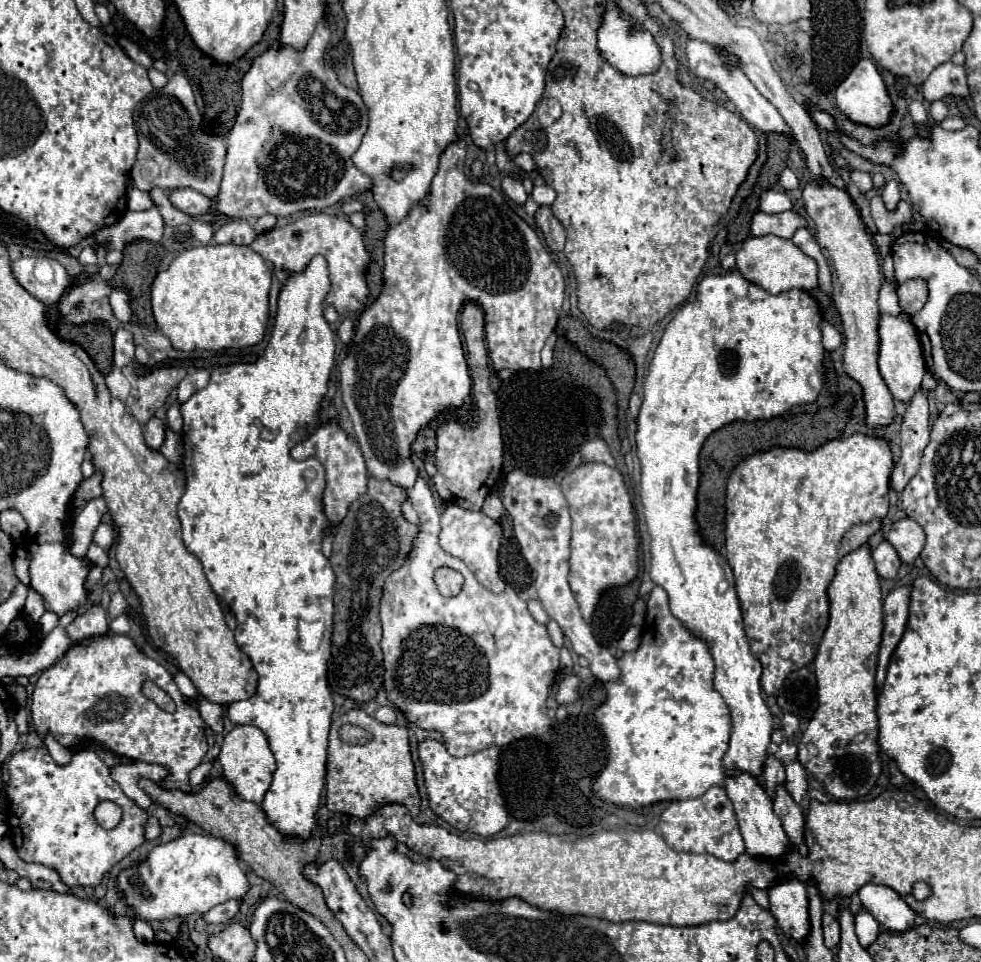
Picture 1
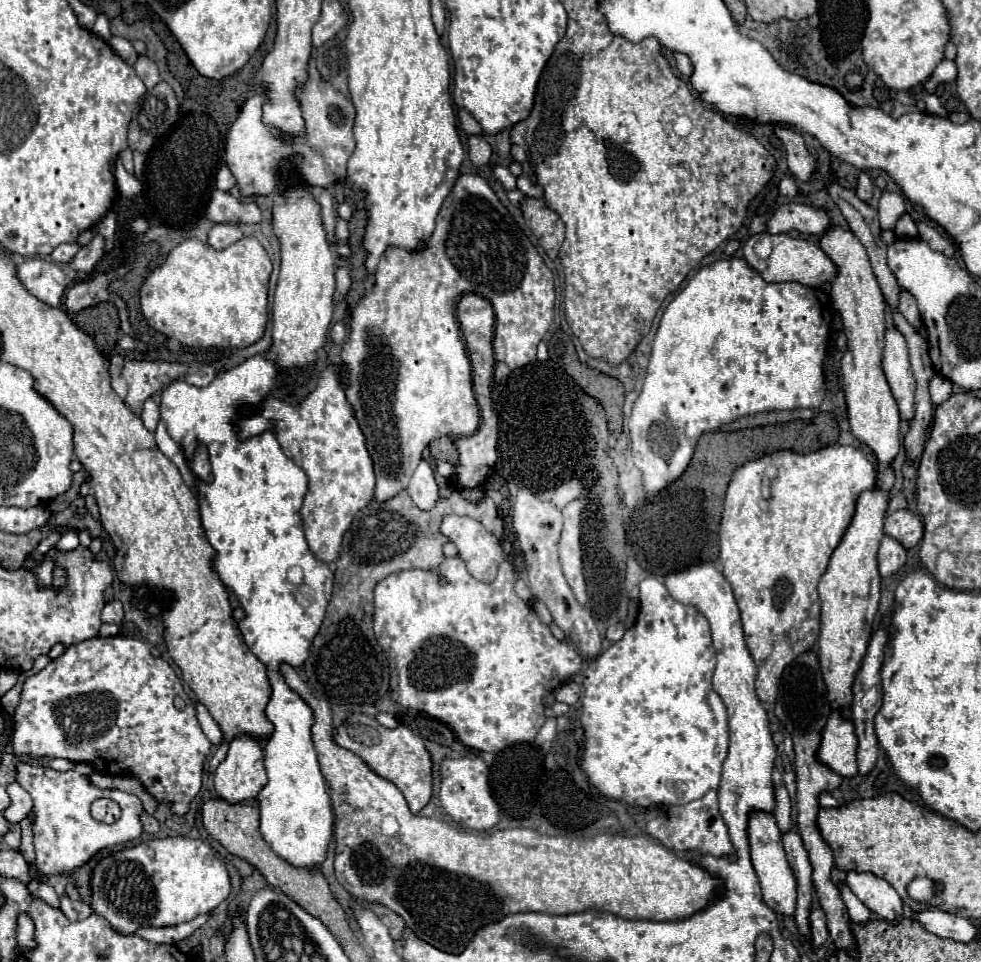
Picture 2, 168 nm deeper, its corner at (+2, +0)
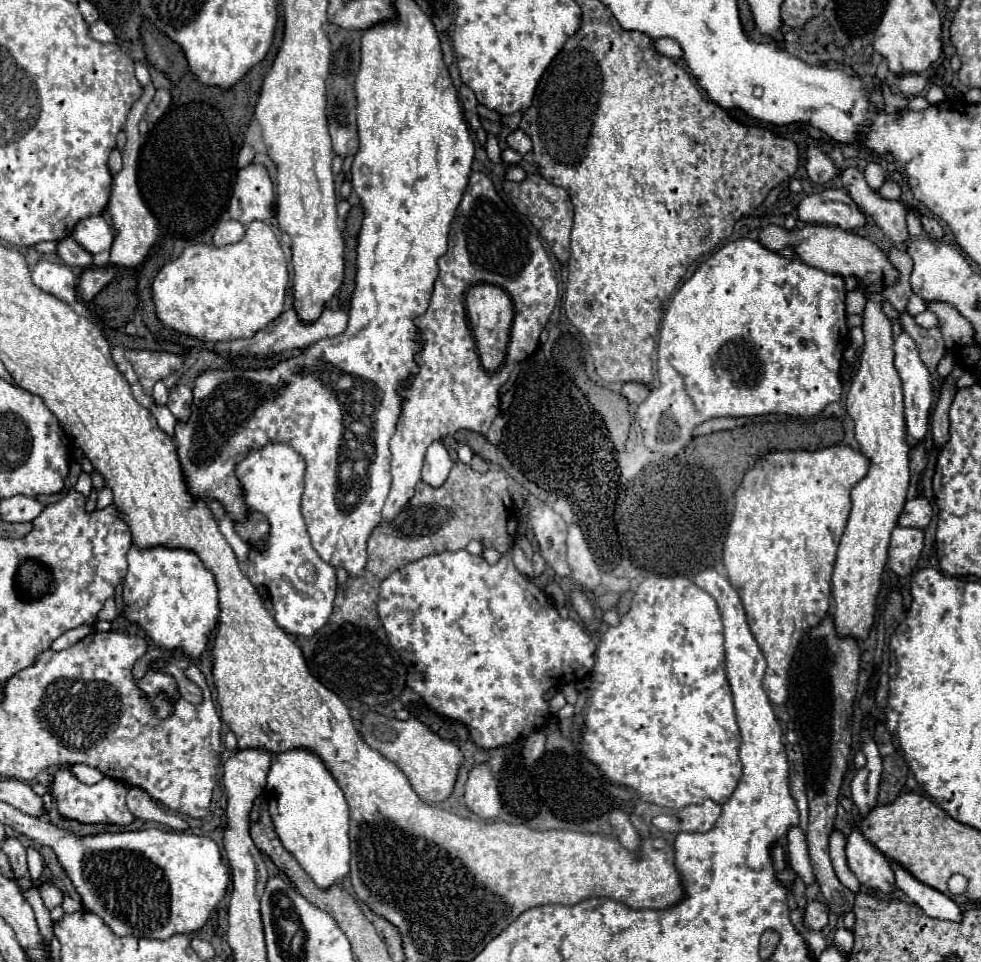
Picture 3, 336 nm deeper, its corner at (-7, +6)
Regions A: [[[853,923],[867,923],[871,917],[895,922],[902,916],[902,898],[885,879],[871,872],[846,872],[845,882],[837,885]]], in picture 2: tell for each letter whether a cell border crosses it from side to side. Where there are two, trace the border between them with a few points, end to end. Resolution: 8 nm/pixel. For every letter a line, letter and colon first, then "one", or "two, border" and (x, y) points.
A: two, border (845, 881), (853, 894), (872, 915)

